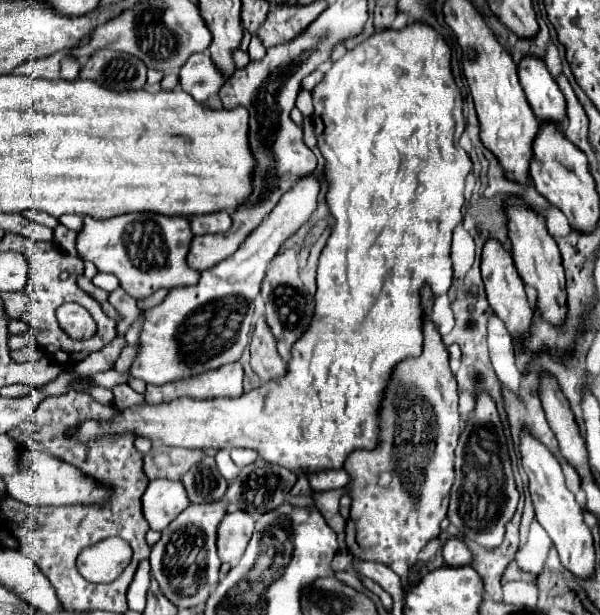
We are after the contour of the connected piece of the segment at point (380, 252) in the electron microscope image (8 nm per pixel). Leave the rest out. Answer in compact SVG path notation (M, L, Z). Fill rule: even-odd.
M408 23L400 33L396 31L382 31L360 45L356 45L352 51L348 51L340 61L334 61L332 67L324 73L322 83L318 83L312 91L314 97L314 135L316 135L316 145L322 151L322 157L326 159L324 163L324 177L328 181L328 193L326 193L326 203L330 213L334 215L336 223L332 227L332 233L326 241L326 247L320 253L318 261L318 291L316 291L316 311L310 327L306 333L292 345L292 359L288 361L288 371L284 377L272 379L268 383L262 383L262 387L252 389L244 393L242 397L236 399L176 399L170 403L162 405L138 405L126 411L120 411L110 423L92 423L86 421L82 427L70 431L76 439L96 439L106 433L126 433L134 431L138 437L148 437L152 441L160 441L162 445L172 445L172 447L186 447L186 449L202 449L202 447L212 447L212 449L224 449L228 447L246 447L254 449L260 459L266 463L278 463L294 473L318 473L326 469L342 469L346 457L354 449L374 449L380 443L380 407L382 399L386 393L386 387L390 383L390 375L396 367L396 363L408 359L408 357L418 357L422 353L422 317L424 309L420 305L420 289L428 285L438 297L440 293L448 293L450 283L452 283L452 261L450 261L450 239L458 223L462 223L462 207L464 207L464 185L466 177L472 171L472 161L468 153L458 145L458 139L464 131L464 115L462 115L462 95L460 89L456 87L450 71L450 49L442 35L438 35L432 27L424 23Z

